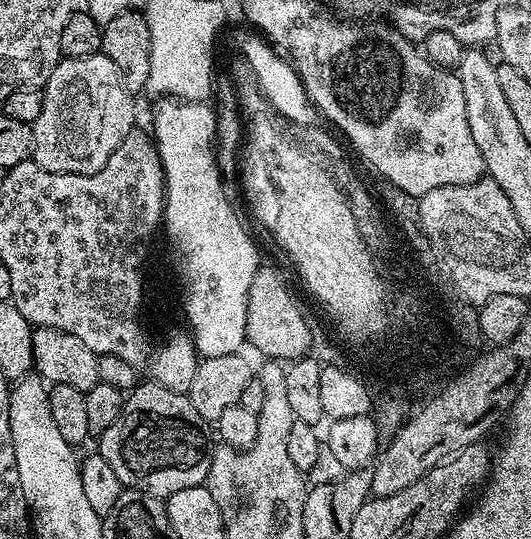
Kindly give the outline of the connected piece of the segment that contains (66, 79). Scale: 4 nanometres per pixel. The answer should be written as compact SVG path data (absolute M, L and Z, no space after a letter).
M102 52L88 55L88 59L67 57L59 61L41 94L40 115L32 126L32 160L44 171L92 175L108 163L112 151L135 128L135 98L123 87L112 59Z

